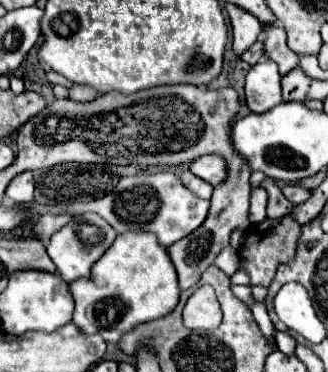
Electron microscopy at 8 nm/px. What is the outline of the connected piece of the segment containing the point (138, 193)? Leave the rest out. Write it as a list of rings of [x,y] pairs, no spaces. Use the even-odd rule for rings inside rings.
[[[157,172],[157,174],[137,174],[121,178],[115,190],[103,198],[89,202],[87,210],[103,216],[119,234],[123,232],[151,232],[157,236],[161,246],[171,246],[173,242],[185,238],[207,216],[209,202],[195,198],[179,180],[177,174]]]

